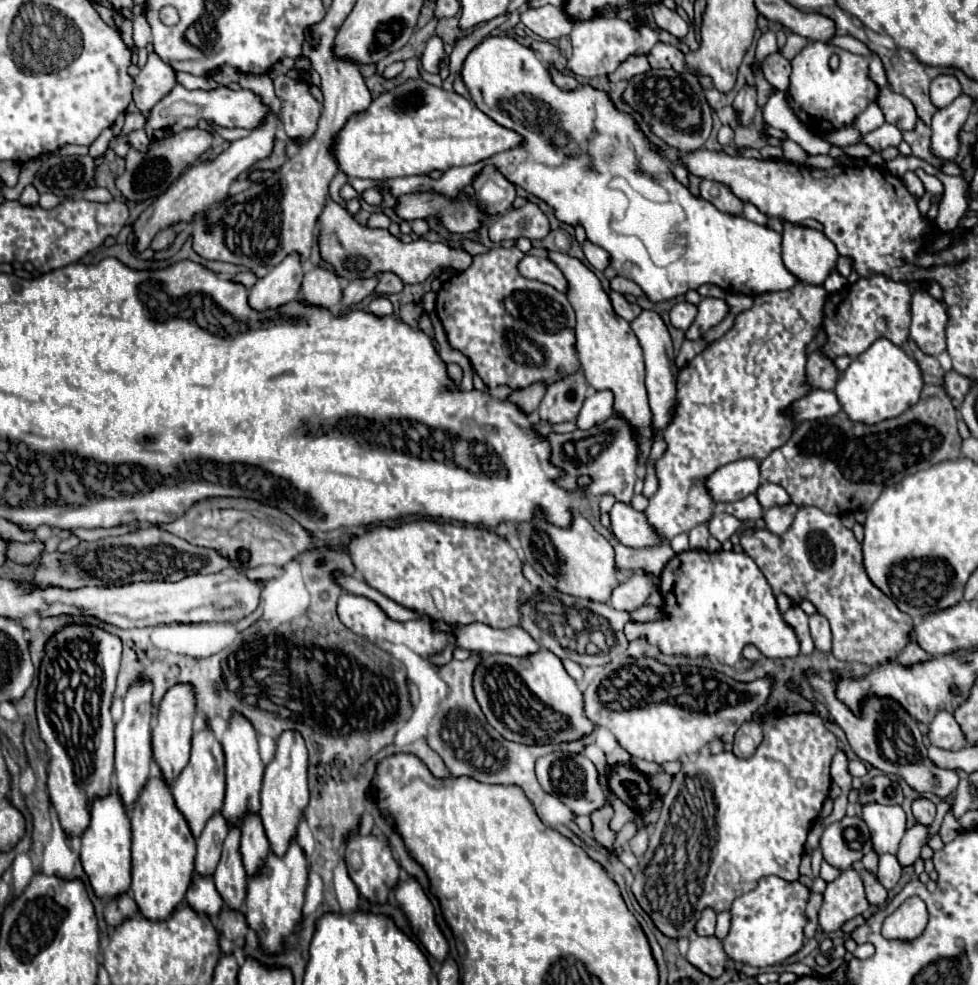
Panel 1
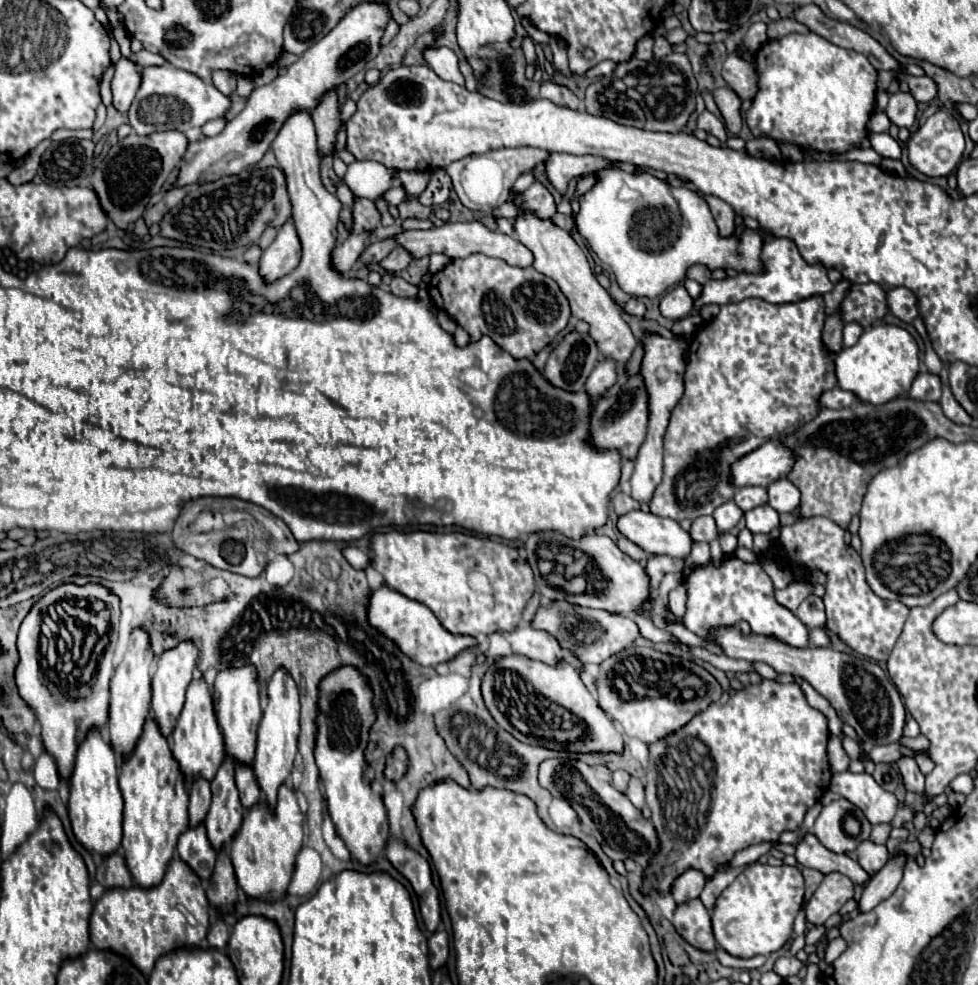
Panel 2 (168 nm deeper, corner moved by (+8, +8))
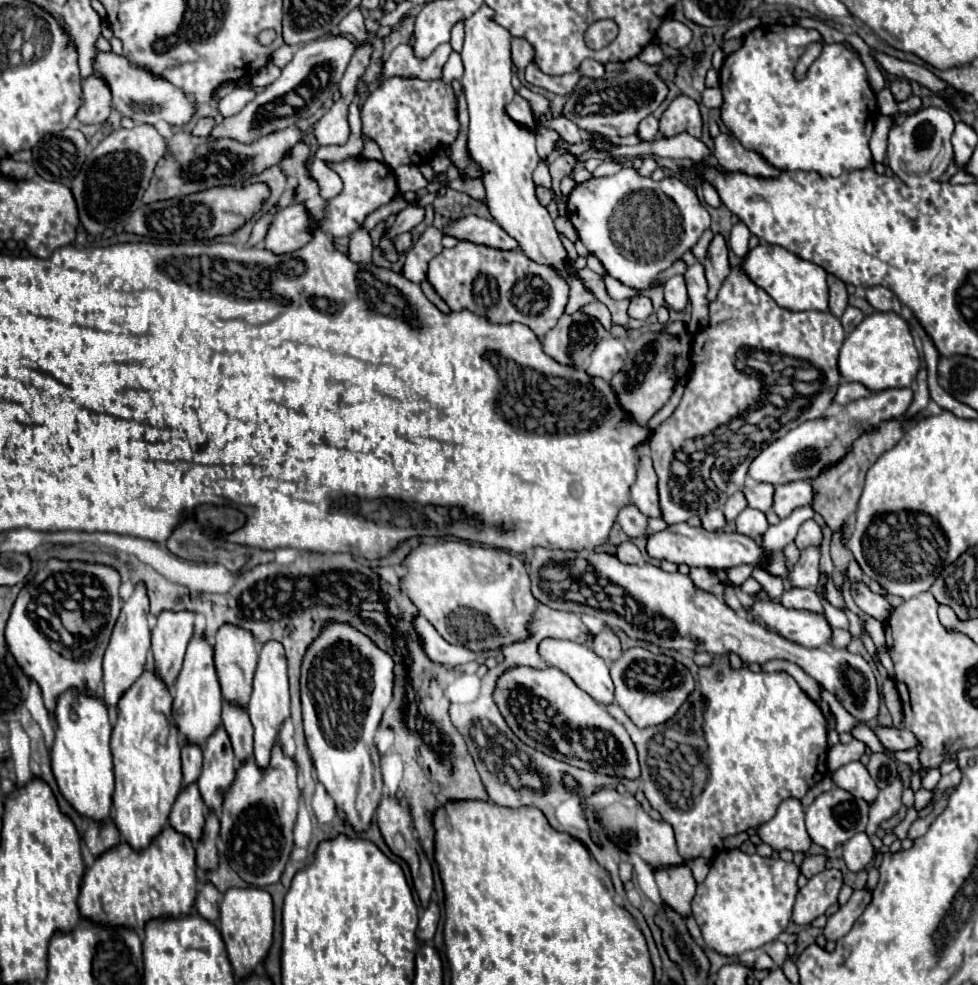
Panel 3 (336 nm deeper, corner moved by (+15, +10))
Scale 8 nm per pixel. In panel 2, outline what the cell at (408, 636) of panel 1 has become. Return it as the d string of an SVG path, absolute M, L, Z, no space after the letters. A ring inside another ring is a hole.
M385 585L371 589L369 601L367 601L367 621L373 629L379 629L379 633L383 633L383 637L387 637L389 641L395 641L395 645L399 645L399 649L407 657L411 657L411 661L415 661L423 667L433 667L437 663L449 661L465 647L477 645L477 641L473 637L455 635L455 633L449 633L447 629L443 629L439 619L423 603L411 601L405 595L393 591Z

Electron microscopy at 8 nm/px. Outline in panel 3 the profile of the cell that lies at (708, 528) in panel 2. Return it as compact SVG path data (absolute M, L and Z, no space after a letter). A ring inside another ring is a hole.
M712 509L702 517L702 527L706 531L720 531L724 529L724 525L726 525L726 519L724 519L722 509Z

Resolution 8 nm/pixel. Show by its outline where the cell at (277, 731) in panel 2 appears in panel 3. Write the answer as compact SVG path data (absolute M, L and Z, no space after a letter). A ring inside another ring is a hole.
M268 641L262 645L258 667L252 681L252 697L248 701L248 715L254 725L254 759L264 769L268 767L270 751L274 747L274 741L278 737L280 725L290 715L290 695L288 695L288 675L286 675L286 657L282 643Z

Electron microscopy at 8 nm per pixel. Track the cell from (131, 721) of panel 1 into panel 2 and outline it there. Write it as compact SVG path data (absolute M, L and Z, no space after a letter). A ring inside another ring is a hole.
M135 629L131 633L127 653L121 665L115 669L111 679L111 703L109 703L109 741L115 753L123 759L131 753L131 745L139 741L139 733L143 733L143 721L151 715L151 665L155 655L149 645L149 637L143 629Z

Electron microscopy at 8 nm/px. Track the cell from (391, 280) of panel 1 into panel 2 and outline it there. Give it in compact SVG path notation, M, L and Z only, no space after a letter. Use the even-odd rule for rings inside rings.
M395 247L383 261L381 261L381 267L385 271L391 271L391 273L401 273L403 269L407 269L407 265L411 263L411 255L401 249L401 247Z

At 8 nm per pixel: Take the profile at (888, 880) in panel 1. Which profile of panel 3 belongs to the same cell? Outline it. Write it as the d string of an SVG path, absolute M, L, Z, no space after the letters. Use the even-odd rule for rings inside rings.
M866 833L854 835L842 847L844 847L842 857L844 857L844 863L846 863L846 867L850 871L862 871L862 869L866 869L872 863L874 853L876 853Z

